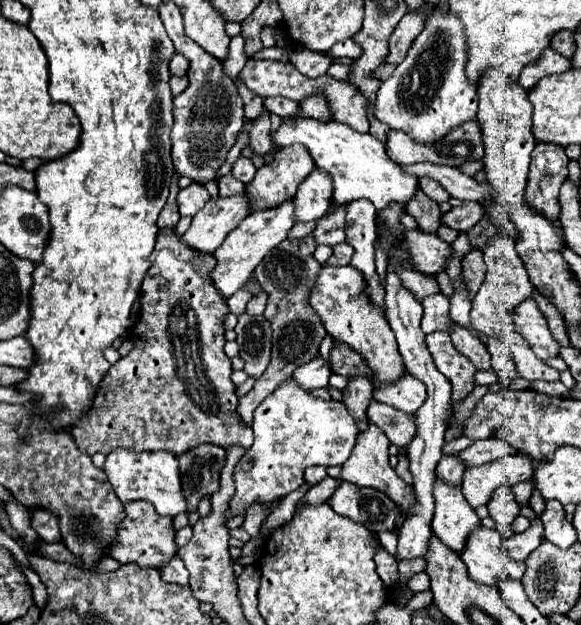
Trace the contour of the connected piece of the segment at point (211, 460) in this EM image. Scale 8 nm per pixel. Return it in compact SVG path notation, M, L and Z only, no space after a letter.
M202 444L178 456L182 470L182 486L188 500L188 512L198 508L202 496L210 496L220 488L220 470L224 466L224 448Z

